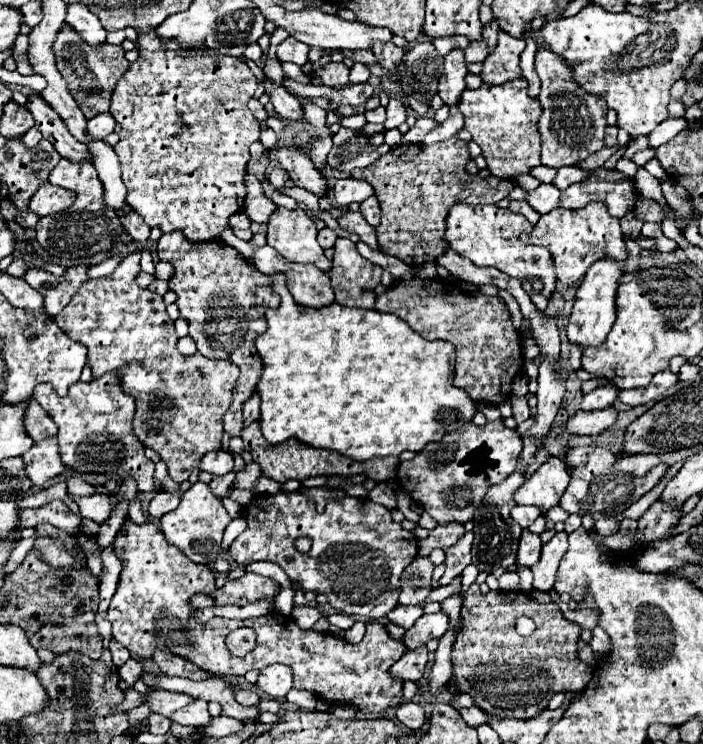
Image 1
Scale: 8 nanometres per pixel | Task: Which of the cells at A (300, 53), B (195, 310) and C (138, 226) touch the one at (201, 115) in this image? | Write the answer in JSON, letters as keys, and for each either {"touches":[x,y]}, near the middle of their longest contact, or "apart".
{"A":"apart","B":{"touches":[186,238]},"C":{"touches":[141,217]}}

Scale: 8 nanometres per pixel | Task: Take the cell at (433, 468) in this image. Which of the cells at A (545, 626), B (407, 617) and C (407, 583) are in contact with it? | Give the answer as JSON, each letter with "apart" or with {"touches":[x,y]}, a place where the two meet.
{"A":"apart","B":"apart","C":"apart"}

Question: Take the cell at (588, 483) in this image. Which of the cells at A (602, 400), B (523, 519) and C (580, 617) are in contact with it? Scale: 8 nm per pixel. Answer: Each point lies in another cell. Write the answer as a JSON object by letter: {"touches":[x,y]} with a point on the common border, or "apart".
{"A":"apart","B":"apart","C":"apart"}

